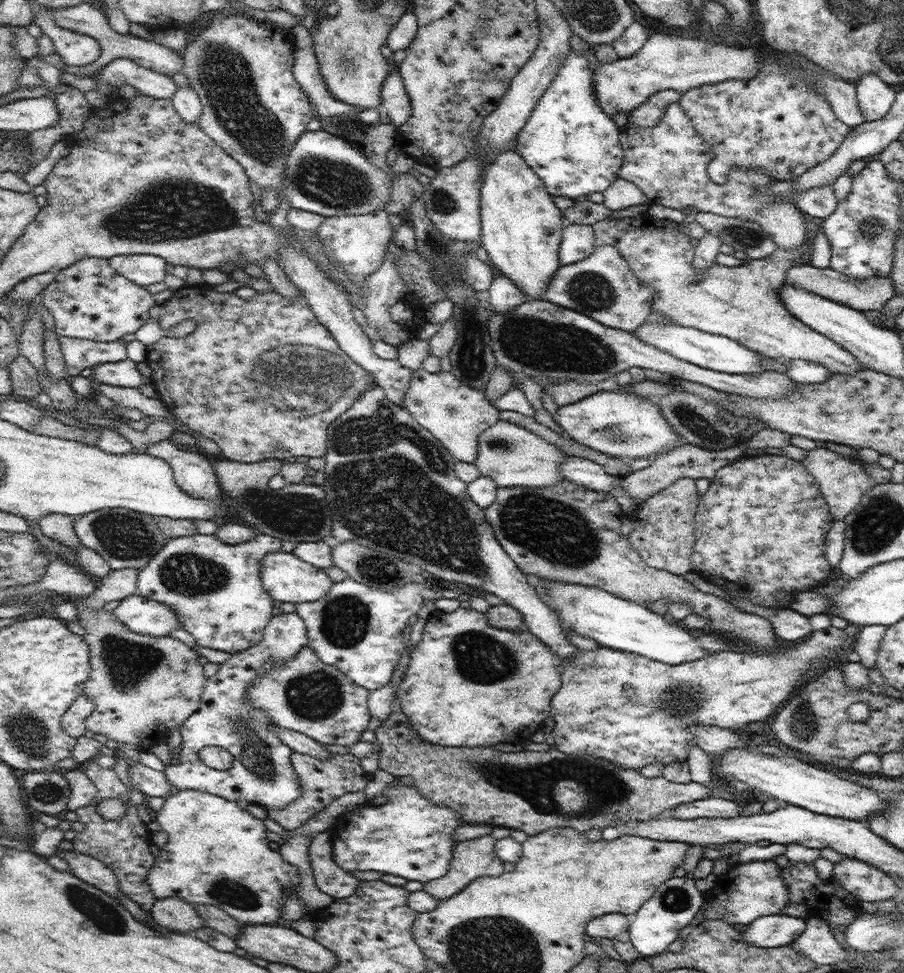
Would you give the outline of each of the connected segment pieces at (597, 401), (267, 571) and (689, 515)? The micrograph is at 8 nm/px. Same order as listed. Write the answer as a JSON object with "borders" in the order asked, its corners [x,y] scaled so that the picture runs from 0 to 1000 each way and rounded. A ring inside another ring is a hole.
{"borders":[[[[660,403],[640,413],[618,417],[616,425],[610,430],[614,438],[618,438],[618,442],[625,442],[627,448],[636,454],[694,475],[705,471],[722,471],[727,467],[733,467],[738,458],[747,460],[756,456],[727,417],[722,417],[711,407],[696,403]]],[[[300,567],[295,571],[291,571],[291,580],[289,580],[289,600],[291,606],[302,615],[313,619],[324,619],[324,621],[335,621],[335,619],[346,619],[357,615],[364,604],[368,602],[368,598],[364,596],[364,592],[355,586],[348,584],[340,578],[335,578],[331,571],[322,569],[322,567]]],[[[751,491],[736,504],[707,516],[707,524],[700,528],[700,545],[694,555],[716,582],[742,588],[747,592],[758,592],[760,588],[764,588],[764,567],[769,559],[767,530],[771,518],[773,506],[767,491]]]]}

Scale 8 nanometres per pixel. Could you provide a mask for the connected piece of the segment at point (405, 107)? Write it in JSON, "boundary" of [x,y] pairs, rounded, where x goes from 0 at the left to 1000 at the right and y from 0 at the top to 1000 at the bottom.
{"boundary":[[[437,70],[430,72],[430,78],[421,88],[419,111],[430,119],[433,127],[437,127],[437,132],[441,132],[444,127],[448,127],[455,121],[455,103],[448,92],[446,80],[441,74],[437,74]]]}

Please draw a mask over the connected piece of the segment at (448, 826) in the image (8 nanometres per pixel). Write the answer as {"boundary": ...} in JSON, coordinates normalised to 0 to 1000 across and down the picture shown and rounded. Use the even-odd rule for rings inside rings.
{"boundary":[[[439,798],[433,808],[430,808],[430,822],[426,828],[410,828],[402,826],[395,830],[388,830],[384,837],[379,837],[373,847],[364,853],[368,859],[366,869],[368,869],[368,886],[379,892],[382,896],[393,896],[393,894],[415,894],[424,898],[435,898],[435,900],[446,900],[450,906],[466,906],[472,909],[477,904],[486,904],[488,900],[494,898],[497,888],[499,888],[499,876],[501,876],[501,853],[510,849],[510,841],[492,828],[479,826],[477,822],[470,822],[463,818],[459,812],[459,806],[450,808],[450,804],[444,802],[446,798]]]}

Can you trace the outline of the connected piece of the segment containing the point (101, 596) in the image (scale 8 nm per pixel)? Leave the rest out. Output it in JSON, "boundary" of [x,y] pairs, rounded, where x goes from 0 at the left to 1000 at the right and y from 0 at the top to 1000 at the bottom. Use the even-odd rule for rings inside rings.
{"boundary":[[[152,584],[125,586],[118,594],[112,594],[114,600],[101,615],[94,617],[94,621],[112,627],[118,619],[125,619],[125,617],[136,619],[138,615],[149,613],[154,608],[154,590],[156,586]]]}

